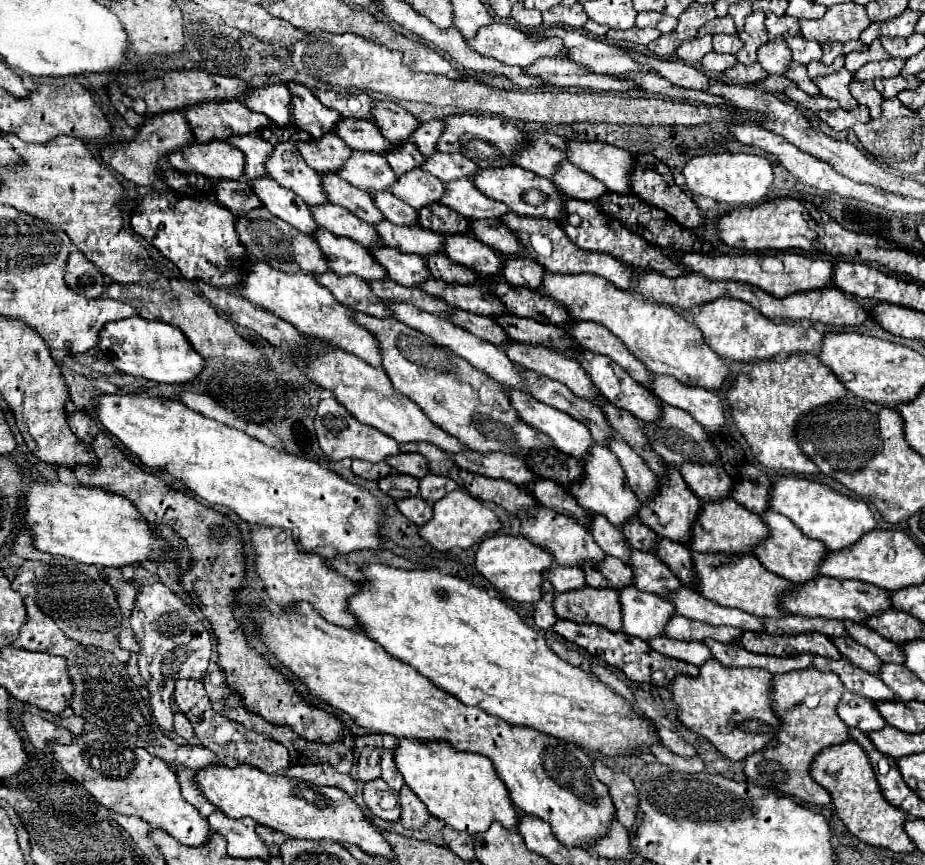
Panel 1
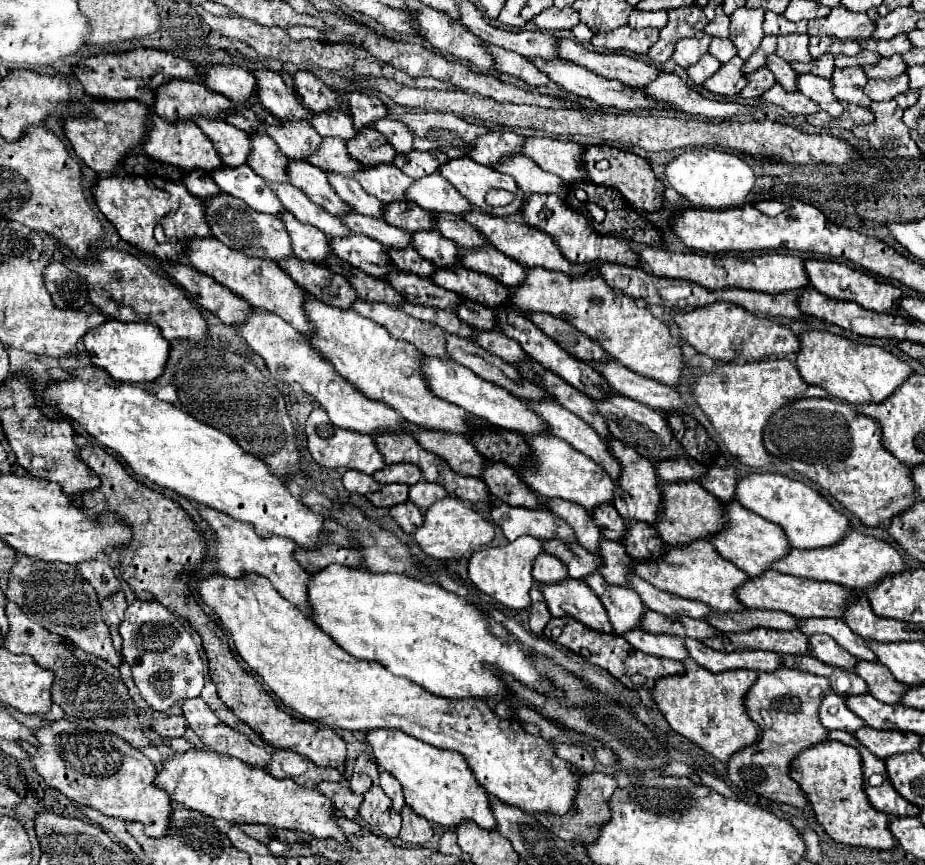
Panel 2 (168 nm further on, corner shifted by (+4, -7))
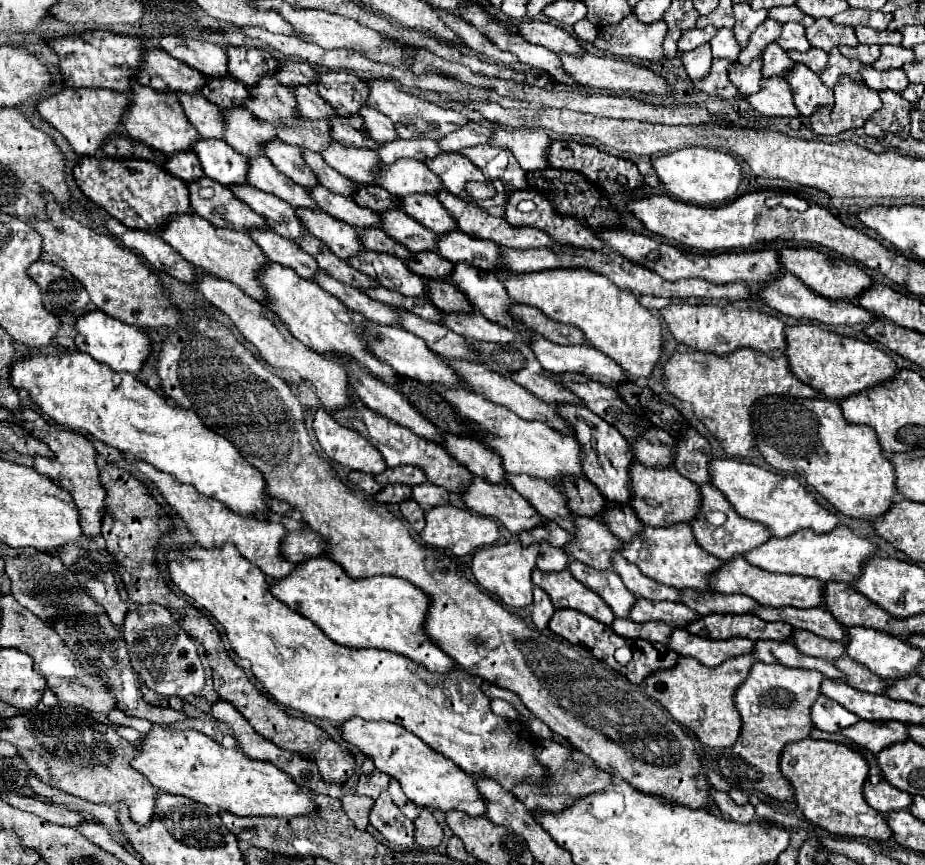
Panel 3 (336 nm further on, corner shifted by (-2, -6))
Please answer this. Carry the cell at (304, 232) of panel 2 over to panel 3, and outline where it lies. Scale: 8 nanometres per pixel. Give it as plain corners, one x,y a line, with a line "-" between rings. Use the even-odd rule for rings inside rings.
229,186
229,188
239,200
249,204
255,212
263,214
269,220
269,226
273,226
273,230
283,238
297,242
301,234
307,234
303,222
295,214
295,208
283,202
281,198
275,198
273,194
261,192
253,186

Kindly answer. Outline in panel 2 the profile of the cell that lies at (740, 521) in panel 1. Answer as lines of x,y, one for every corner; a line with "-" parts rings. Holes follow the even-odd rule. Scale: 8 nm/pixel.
661,481
661,513
655,521
655,531
661,535
661,539
669,545
689,543
691,539
711,539
719,529
723,529
725,513
721,503
703,487
699,487
697,481
675,481
675,483
663,483

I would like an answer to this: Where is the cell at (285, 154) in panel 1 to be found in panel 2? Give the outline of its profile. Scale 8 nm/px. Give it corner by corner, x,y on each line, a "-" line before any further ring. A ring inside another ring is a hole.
255,131
249,135
251,151
247,157
247,165
253,167
253,171
263,177
265,181
289,181
287,179
287,157
277,147
277,143
265,135
263,131

